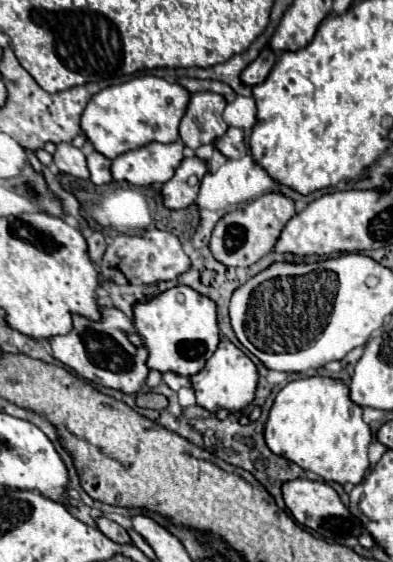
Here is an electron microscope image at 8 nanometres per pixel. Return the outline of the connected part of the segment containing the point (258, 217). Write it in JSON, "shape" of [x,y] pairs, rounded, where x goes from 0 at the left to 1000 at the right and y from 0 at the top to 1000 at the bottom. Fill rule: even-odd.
{"shape":[[[669,345],[664,352],[628,359],[618,367],[608,367],[603,374],[573,381],[537,420],[532,441],[542,448],[542,459],[573,473],[593,473],[593,477],[634,477],[639,470],[649,470],[659,459],[669,459],[674,452],[684,452],[720,409],[720,402],[751,384],[746,374],[746,356],[725,352],[720,345]]]}

